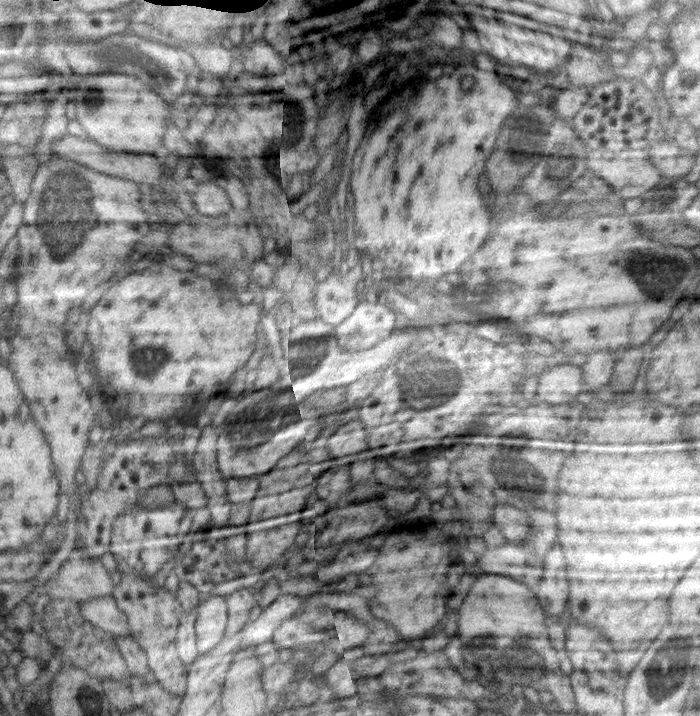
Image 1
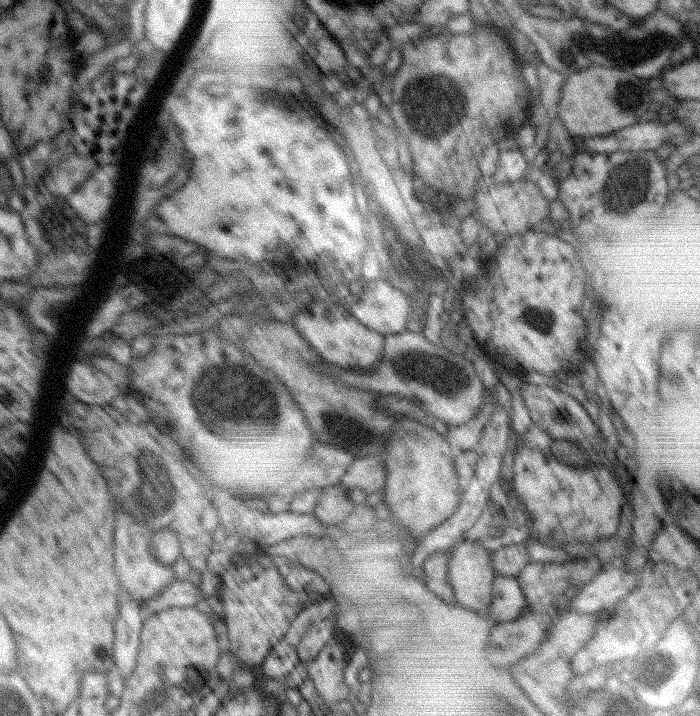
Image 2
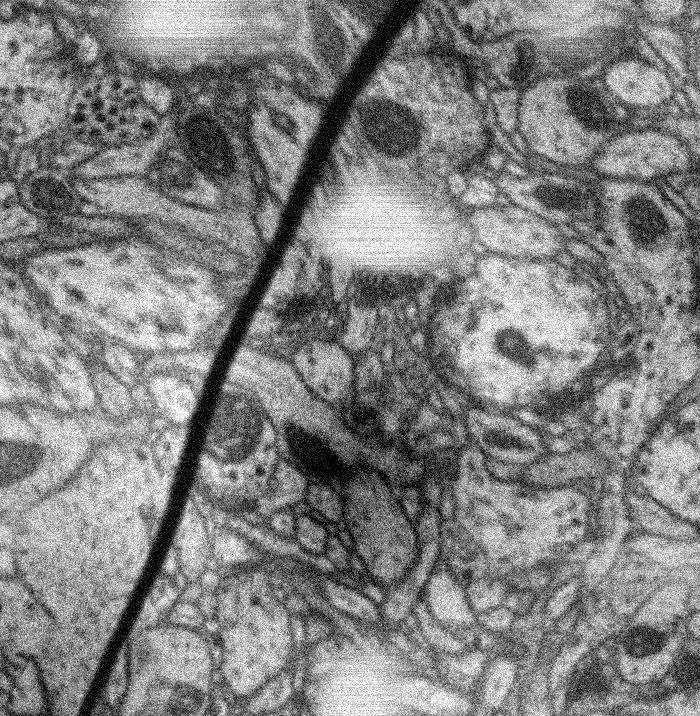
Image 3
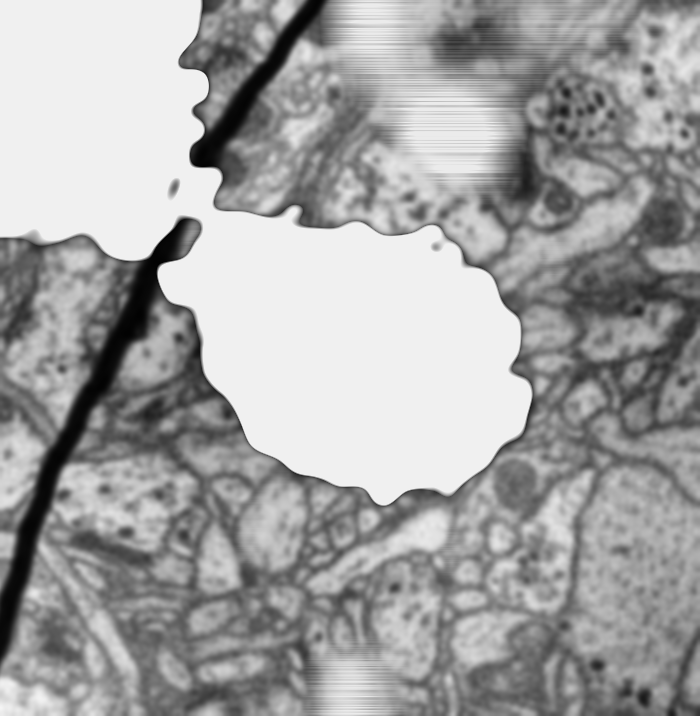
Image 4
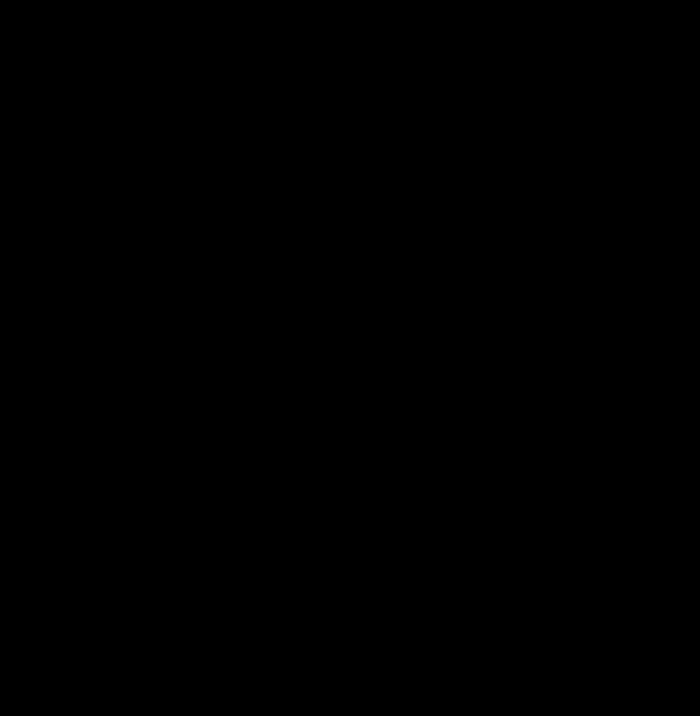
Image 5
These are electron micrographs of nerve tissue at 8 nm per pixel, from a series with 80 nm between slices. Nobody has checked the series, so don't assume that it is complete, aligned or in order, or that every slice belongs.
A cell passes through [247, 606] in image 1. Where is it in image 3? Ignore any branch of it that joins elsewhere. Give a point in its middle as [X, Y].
[435, 636]

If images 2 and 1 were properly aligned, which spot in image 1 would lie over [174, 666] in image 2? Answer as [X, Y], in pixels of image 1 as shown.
[505, 632]

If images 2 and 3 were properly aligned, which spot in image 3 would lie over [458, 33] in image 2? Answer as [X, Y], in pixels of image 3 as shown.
[410, 65]

